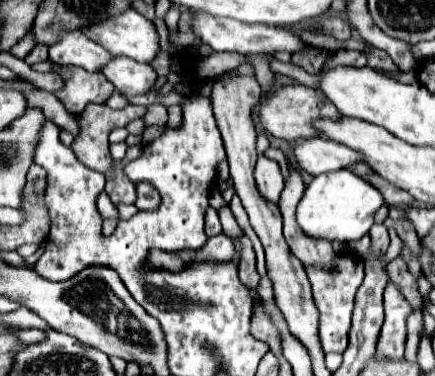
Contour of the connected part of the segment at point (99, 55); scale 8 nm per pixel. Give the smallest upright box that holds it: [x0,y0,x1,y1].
[49,31,111,71]

